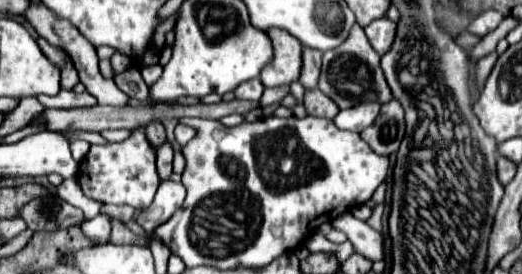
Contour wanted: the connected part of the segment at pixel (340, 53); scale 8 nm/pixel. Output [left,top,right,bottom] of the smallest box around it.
[317,24,393,108]

